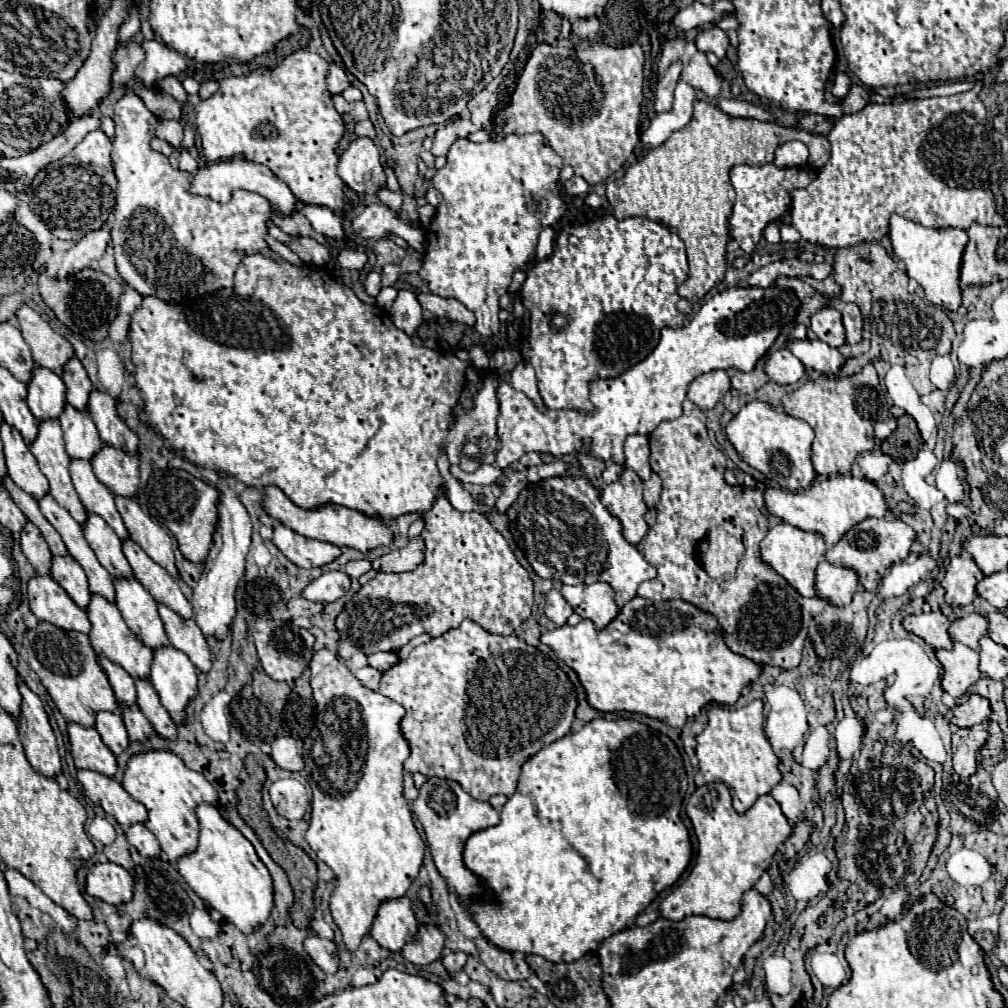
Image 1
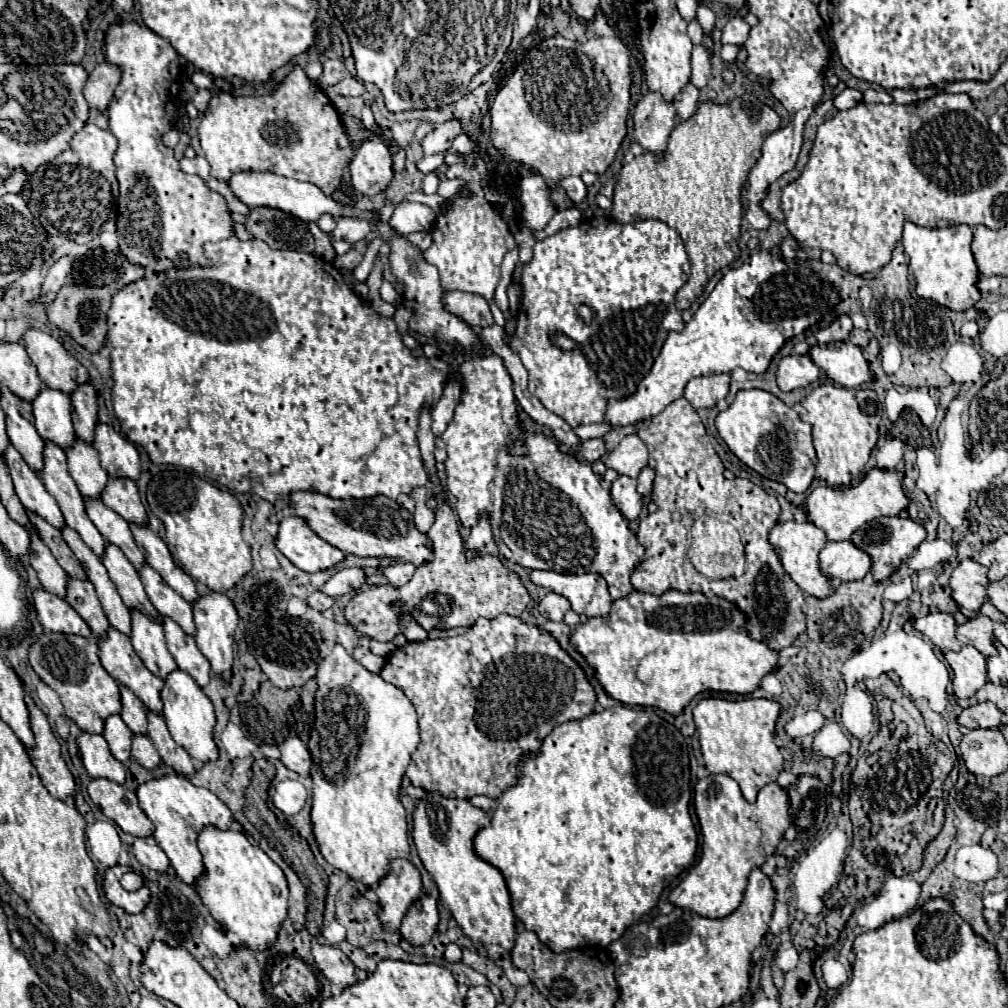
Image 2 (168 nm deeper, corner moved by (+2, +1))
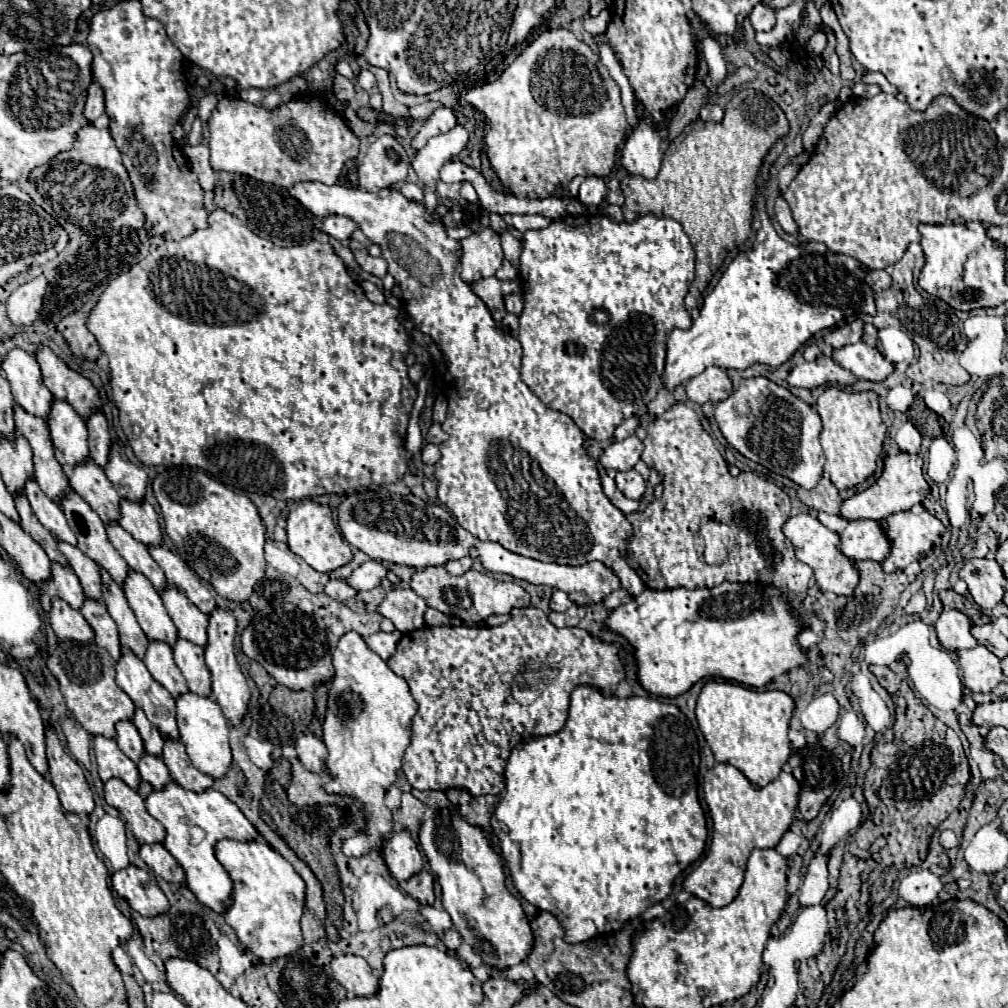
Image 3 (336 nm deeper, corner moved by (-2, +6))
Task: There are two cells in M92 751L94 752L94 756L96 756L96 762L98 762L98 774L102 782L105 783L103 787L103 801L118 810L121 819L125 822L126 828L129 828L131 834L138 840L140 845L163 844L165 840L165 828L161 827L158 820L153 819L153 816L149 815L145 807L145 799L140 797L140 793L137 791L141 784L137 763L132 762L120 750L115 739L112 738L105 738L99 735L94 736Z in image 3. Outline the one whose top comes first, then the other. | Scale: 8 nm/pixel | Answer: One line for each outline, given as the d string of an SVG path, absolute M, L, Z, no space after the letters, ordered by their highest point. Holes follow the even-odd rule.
M94 736L92 751L98 762L97 771L102 782L112 778L119 778L132 790L138 790L141 784L140 773L137 763L132 762L120 747L115 739L104 736Z
M119 778L107 780L103 790L103 801L118 810L126 828L129 828L140 845L163 844L165 828L149 815L145 799L140 797L137 790L132 790Z

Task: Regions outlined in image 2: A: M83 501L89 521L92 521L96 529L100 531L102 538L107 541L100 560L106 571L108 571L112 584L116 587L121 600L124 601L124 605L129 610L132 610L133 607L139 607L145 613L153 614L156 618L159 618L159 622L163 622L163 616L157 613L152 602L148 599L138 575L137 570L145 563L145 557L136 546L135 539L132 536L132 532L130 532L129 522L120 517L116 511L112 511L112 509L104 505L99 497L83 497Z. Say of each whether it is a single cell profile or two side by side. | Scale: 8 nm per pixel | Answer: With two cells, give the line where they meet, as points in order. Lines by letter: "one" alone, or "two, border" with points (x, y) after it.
A: two, border (107, 543), (112, 542), (137, 569)

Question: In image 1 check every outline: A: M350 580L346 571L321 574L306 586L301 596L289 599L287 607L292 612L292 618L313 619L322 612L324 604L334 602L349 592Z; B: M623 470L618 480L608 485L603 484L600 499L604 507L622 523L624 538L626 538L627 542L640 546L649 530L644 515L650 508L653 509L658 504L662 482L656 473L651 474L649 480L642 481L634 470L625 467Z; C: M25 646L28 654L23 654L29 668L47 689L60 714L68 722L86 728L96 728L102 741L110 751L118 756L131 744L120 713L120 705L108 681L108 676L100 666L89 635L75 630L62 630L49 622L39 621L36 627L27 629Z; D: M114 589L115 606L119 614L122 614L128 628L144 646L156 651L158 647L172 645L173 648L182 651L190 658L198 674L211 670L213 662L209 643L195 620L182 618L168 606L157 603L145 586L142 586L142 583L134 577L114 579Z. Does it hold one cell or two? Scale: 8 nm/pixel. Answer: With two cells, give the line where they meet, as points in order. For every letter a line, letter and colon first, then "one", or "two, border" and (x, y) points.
A: two, border (301, 596), (312, 601), (320, 601), (323, 604)
B: two, border (643, 481), (642, 499), (649, 508)
C: two, border (119, 712), (98, 711), (95, 714), (93, 726)
D: two, border (157, 603), (157, 612), (170, 644)

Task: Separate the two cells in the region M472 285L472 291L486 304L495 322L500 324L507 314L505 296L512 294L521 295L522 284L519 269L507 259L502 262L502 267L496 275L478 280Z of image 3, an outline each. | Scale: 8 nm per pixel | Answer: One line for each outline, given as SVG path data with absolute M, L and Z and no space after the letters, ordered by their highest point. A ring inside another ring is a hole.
M507 259L502 262L502 267L496 271L496 275L499 280L519 280L519 269L514 268L514 265Z
M490 276L478 280L472 285L472 291L486 304L495 322L500 324L507 314L505 296L512 294L521 295L522 284L519 280L499 280L497 276Z

